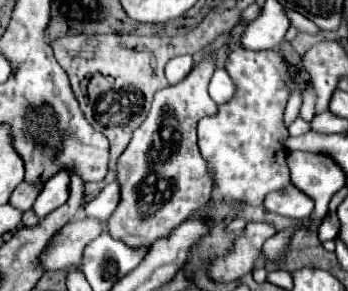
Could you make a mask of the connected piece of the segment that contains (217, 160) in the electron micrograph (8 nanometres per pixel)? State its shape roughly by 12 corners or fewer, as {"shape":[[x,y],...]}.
{"shape":[[281,51],[229,53],[239,93],[197,127],[211,207],[291,181]]}

